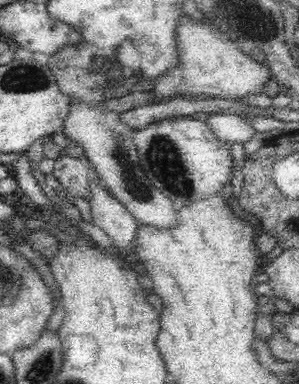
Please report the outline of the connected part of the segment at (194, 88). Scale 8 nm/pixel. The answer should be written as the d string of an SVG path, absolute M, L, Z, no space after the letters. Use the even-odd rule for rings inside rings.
M182 17L177 22L177 60L174 69L166 69L155 82L150 99L154 102L180 95L215 96L223 99L241 100L250 95L264 94L263 89L273 74L267 63L253 59L240 52L234 42L208 24Z

